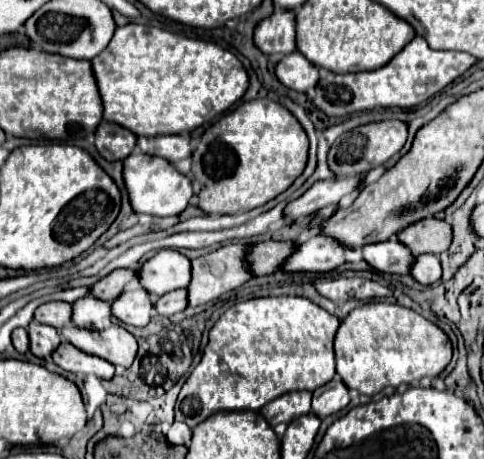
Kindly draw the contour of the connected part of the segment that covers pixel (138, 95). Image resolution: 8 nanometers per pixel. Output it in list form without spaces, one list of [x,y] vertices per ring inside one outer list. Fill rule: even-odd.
[[[126,24],[122,28],[116,28],[110,44],[90,62],[104,106],[102,118],[130,130],[136,136],[192,132],[202,124],[214,122],[248,90],[248,74],[232,52],[220,48],[214,42],[186,38],[142,24]]]

